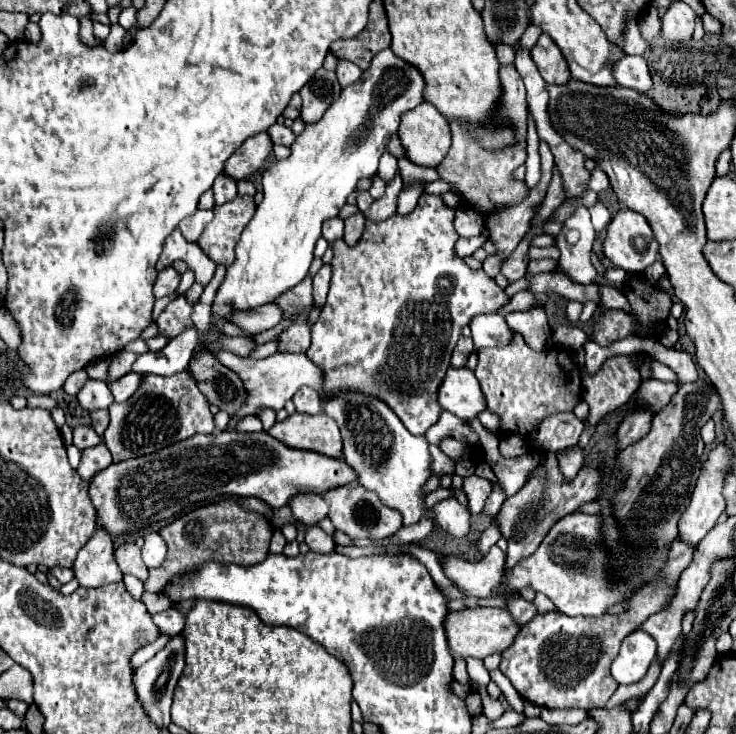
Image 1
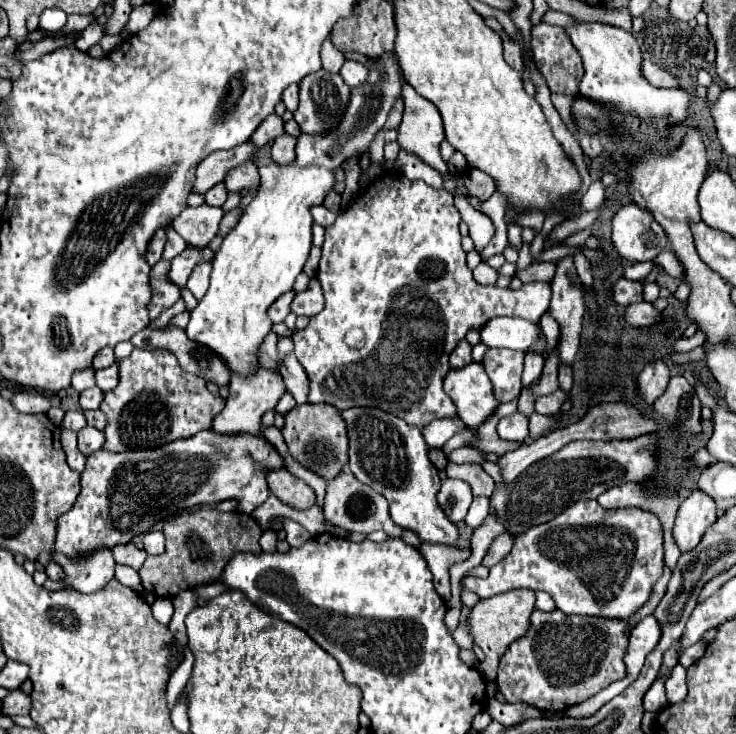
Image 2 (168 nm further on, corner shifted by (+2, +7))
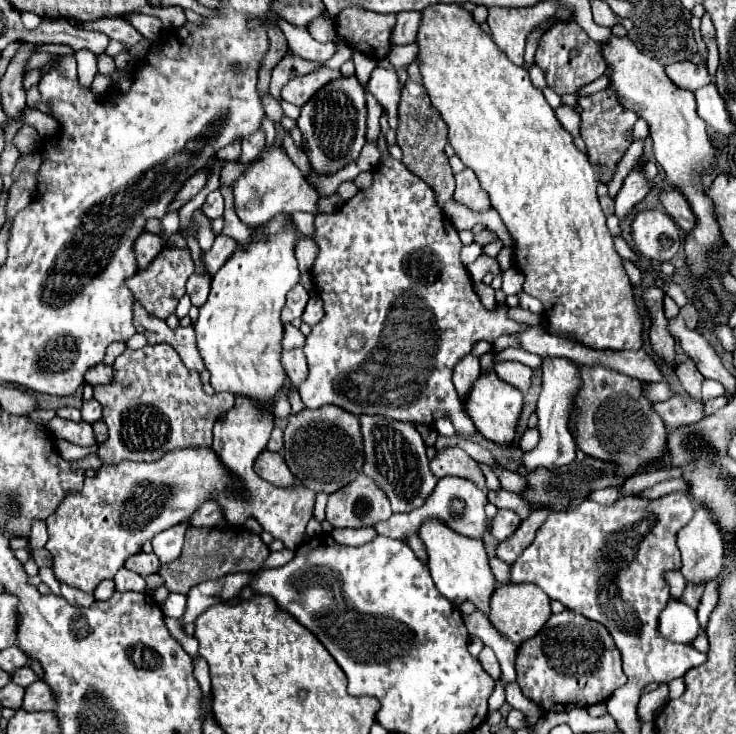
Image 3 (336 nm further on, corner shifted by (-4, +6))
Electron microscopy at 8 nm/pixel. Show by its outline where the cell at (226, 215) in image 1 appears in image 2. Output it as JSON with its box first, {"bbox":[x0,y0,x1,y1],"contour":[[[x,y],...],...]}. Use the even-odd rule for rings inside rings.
{"bbox":[218,210,240,236],"contour":[[[232,210],[232,212],[224,214],[224,218],[222,218],[222,222],[220,222],[220,232],[218,232],[218,234],[226,236],[226,234],[236,226],[238,218],[240,218],[240,212],[238,212],[238,210]]]}

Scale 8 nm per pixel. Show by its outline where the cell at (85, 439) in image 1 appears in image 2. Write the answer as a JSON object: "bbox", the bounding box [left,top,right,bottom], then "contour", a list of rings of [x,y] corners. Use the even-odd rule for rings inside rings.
{"bbox":[62,412,86,430],"contour":[[[66,412],[64,416],[64,422],[62,422],[62,428],[68,428],[68,430],[82,430],[86,426],[86,418],[82,412]]]}

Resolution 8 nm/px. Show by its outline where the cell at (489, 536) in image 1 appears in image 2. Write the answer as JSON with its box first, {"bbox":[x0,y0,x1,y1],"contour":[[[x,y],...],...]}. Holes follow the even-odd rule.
{"bbox":[420,544,470,602],"contour":[[[420,544],[420,552],[426,558],[432,574],[434,574],[434,586],[436,592],[448,602],[452,592],[450,592],[450,574],[448,568],[454,562],[464,562],[470,556],[470,550],[458,550],[452,546],[442,546],[442,544]]]}

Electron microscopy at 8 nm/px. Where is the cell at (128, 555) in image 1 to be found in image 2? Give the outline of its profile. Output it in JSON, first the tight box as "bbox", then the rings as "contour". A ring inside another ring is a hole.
{"bbox":[112,542,148,570],"contour":[[[132,542],[114,546],[112,552],[114,552],[114,558],[116,558],[116,564],[124,564],[124,566],[130,566],[134,570],[140,570],[140,566],[144,564],[144,560],[148,556],[144,550],[138,550]]]}

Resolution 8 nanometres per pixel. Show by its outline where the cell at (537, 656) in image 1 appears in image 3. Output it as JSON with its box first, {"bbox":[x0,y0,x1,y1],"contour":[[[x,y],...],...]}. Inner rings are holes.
{"bbox":[516,609,626,711],"contour":[[[568,609],[550,615],[538,635],[518,647],[516,673],[516,683],[524,697],[534,701],[542,711],[570,711],[574,707],[604,703],[614,689],[626,683],[620,651],[606,627]]]}

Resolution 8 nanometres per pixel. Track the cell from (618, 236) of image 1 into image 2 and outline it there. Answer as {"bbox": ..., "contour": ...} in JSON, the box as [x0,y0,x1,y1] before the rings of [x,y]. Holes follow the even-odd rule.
{"bbox":[612,204,668,262],"contour":[[[628,204],[622,206],[612,220],[612,242],[622,258],[630,262],[648,262],[668,246],[668,236],[654,220],[652,212]]]}

